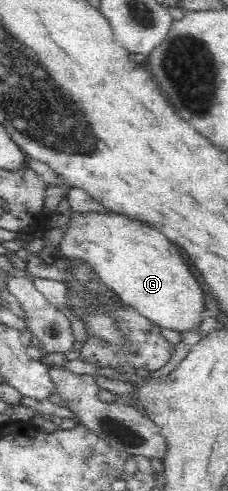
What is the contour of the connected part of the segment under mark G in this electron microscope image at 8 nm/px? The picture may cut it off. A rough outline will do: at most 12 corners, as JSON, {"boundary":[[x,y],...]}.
{"boundary":[[76,213],[59,247],[157,327],[197,330],[204,291],[176,246]]}

